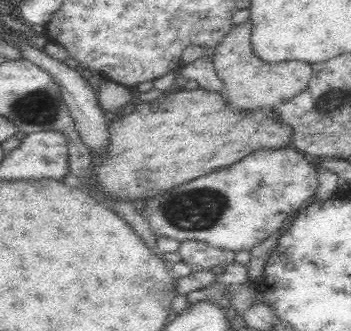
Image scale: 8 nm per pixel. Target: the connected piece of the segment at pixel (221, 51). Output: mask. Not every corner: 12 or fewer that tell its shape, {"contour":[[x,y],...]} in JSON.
{"contour":[[252,21],[211,56],[234,108],[272,108],[300,94],[309,62],[264,62]]}

